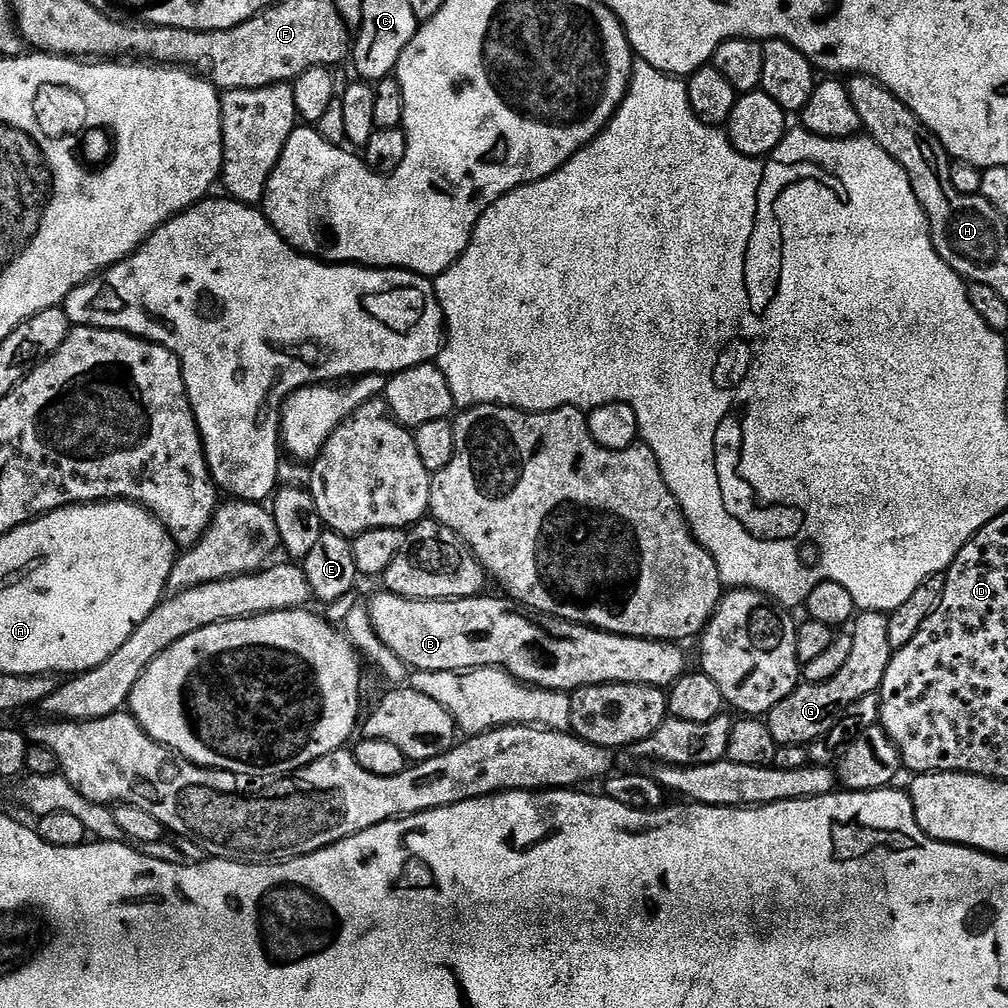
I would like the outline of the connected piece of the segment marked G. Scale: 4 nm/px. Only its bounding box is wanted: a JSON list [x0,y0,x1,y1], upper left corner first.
[766,612,894,745]

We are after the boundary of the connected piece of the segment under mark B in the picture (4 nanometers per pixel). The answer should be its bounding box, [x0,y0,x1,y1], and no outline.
[367,590,686,694]

